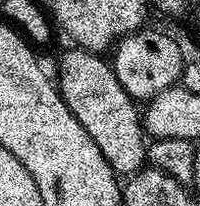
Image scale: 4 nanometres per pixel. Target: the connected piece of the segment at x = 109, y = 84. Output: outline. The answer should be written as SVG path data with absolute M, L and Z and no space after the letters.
M73 48L62 58L59 64L56 85L62 92L62 98L68 104L72 116L80 120L84 132L92 136L96 148L108 160L115 174L129 176L147 165L147 139L144 137L143 123L140 121L140 110L137 110L135 99L120 88L116 72L101 53L93 50Z

